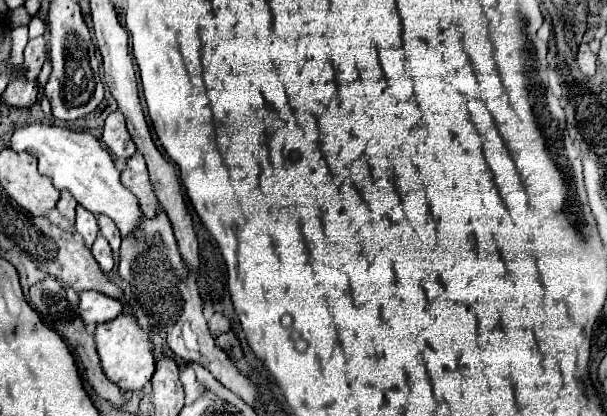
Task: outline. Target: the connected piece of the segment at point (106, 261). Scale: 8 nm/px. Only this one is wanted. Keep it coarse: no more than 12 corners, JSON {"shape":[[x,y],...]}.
{"shape":[[102,236],[92,244],[92,254],[104,272],[114,268],[108,242]]}

